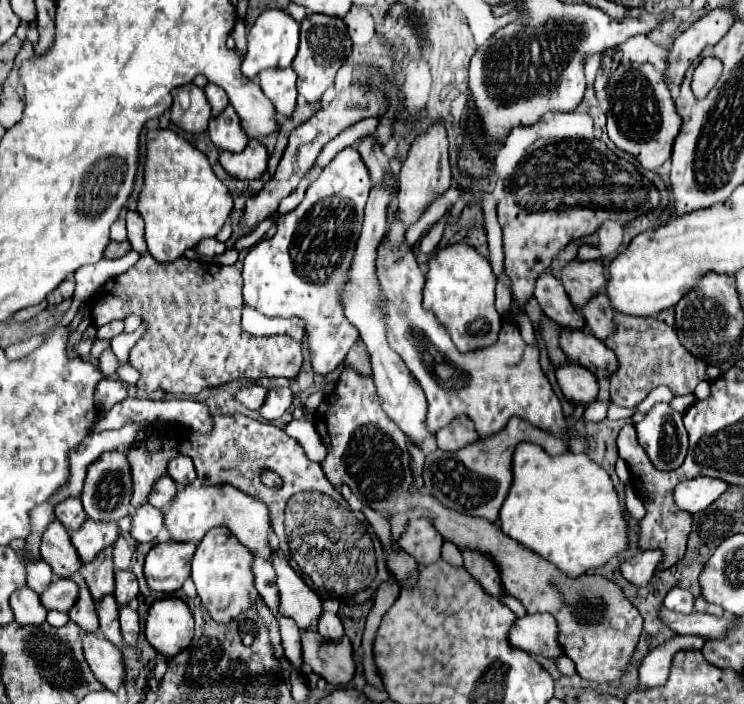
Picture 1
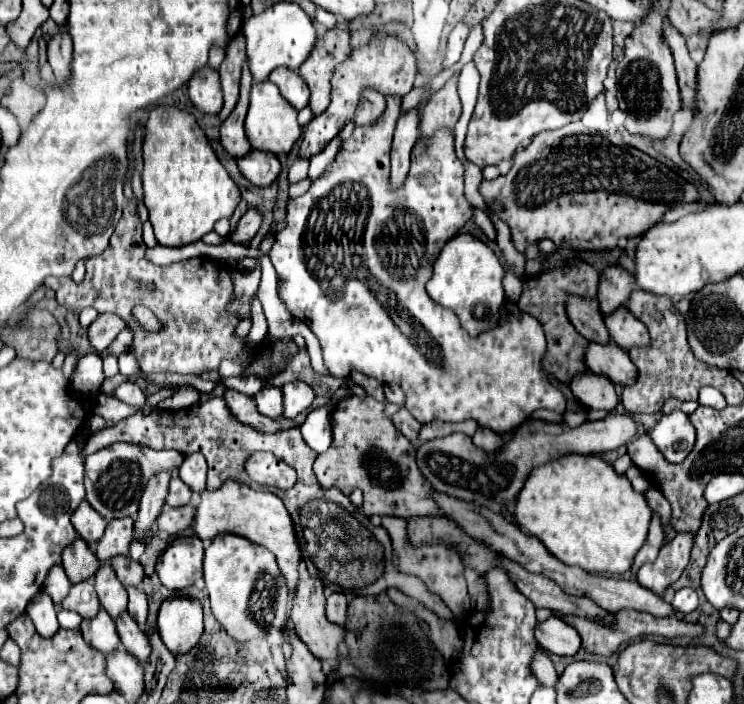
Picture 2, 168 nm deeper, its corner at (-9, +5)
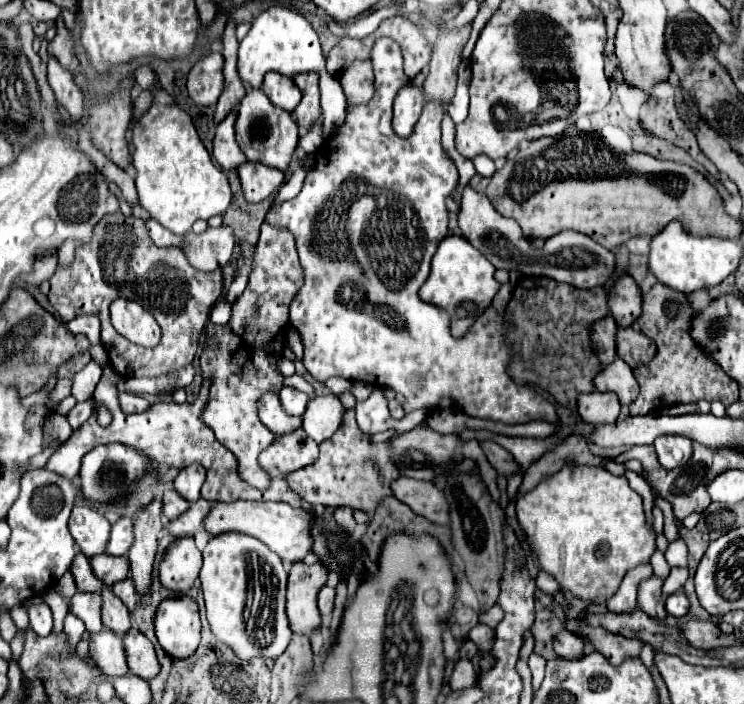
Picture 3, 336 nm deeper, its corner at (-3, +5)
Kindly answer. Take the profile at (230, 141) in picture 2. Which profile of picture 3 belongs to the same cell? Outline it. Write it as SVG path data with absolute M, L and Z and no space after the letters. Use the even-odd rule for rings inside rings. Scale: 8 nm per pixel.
M230 112L216 126L214 158L224 170L238 170L246 162L246 156L242 154L240 146L236 144L236 138L234 138L234 122L236 122L236 112Z

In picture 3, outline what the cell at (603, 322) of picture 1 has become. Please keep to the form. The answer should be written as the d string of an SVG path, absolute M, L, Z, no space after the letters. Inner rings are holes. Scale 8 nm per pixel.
M620 328L618 330L618 356L630 366L648 364L656 354L656 344L644 336L638 328Z

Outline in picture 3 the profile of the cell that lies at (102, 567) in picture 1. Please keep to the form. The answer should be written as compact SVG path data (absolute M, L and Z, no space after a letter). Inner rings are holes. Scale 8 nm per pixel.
M104 586L102 590L102 622L108 630L112 630L118 636L124 636L130 630L130 612L120 602L116 594L112 594L110 586Z

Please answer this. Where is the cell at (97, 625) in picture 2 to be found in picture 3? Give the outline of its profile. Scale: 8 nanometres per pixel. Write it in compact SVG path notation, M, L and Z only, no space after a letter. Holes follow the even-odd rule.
M106 628L98 634L92 634L90 656L94 658L94 662L102 670L102 674L110 680L126 676L130 672L130 668L126 664L126 652L124 652L122 638Z

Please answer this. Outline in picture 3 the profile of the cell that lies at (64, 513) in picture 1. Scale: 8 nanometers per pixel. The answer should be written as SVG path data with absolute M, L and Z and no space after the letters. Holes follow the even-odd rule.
M74 506L70 516L70 532L80 548L88 558L102 554L106 550L108 538L110 538L110 522L98 514L96 510L90 510L88 506Z

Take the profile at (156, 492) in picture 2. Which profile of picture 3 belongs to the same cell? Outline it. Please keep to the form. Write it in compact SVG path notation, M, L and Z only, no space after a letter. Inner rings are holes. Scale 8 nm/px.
M156 498L150 506L146 506L146 510L138 512L134 520L136 542L128 552L128 562L130 562L130 576L140 596L148 594L152 586L152 566L158 550L158 534L162 530L160 514L162 514L162 502L160 498Z

